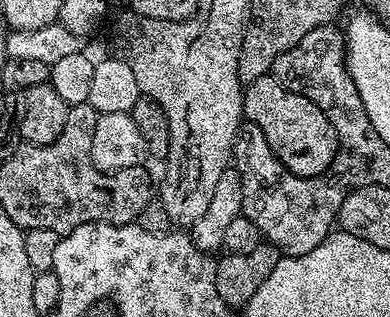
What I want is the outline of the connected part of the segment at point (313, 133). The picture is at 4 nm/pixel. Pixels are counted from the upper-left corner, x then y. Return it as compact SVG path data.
M269 73L246 83L243 92L243 116L248 123L251 121L263 133L263 138L271 149L270 153L276 156L289 172L302 178L312 178L324 174L333 164L335 154L339 150L339 137L329 116L325 116L325 112L317 102L309 100L303 94L293 92L288 86L278 82L274 74Z

